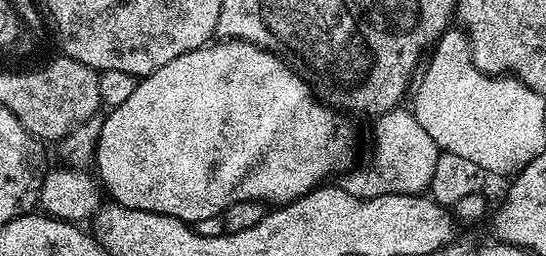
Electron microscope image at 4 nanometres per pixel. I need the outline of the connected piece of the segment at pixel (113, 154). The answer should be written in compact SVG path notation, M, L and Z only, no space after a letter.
M220 39L218 42L212 42L207 45L206 48L198 48L193 50L189 54L181 54L181 58L173 58L173 62L169 62L165 66L161 66L155 72L150 72L147 76L142 77L136 83L133 94L125 102L121 102L121 106L110 109L106 113L107 117L102 117L99 140L96 142L95 155L93 161L93 168L96 168L99 171L97 173L98 183L101 185L102 191L110 197L114 203L125 206L126 208L132 208L133 210L145 210L146 212L156 212L157 214L165 214L166 216L172 216L178 220L185 220L188 224L195 226L198 225L198 220L211 220L214 218L222 217L224 209L227 209L229 206L233 206L234 203L237 203L239 200L257 200L266 202L271 206L286 206L291 203L292 200L301 198L305 193L311 192L314 188L320 187L324 183L323 180L326 176L331 176L334 172L339 172L347 163L351 160L351 147L355 144L355 132L351 129L351 124L346 120L348 117L346 115L340 114L336 109L326 105L318 96L315 95L310 84L287 63L286 59L281 56L275 55L274 52L267 52L261 46L256 44L250 44L244 40L224 40Z

